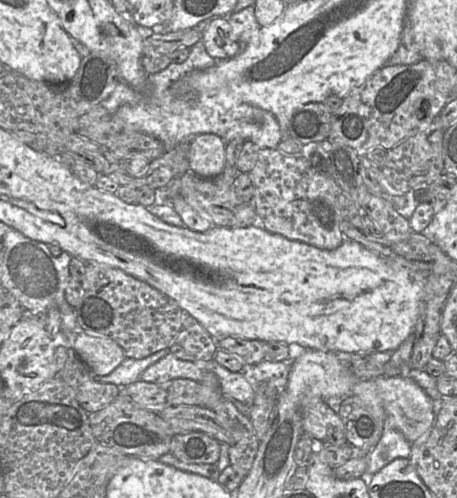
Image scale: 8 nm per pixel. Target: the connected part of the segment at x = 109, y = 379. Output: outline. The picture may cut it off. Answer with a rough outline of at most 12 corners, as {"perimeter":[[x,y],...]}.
{"perimeter":[[162,349],[142,359],[126,357],[111,373],[94,375],[121,387],[139,380],[150,365],[169,352]]}

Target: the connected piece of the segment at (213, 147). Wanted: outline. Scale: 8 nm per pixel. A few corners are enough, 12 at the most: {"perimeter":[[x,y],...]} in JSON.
{"perimeter":[[215,134],[189,141],[189,170],[221,175],[226,143]]}

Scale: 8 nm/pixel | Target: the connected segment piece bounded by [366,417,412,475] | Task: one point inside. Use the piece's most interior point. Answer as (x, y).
(392, 444)

